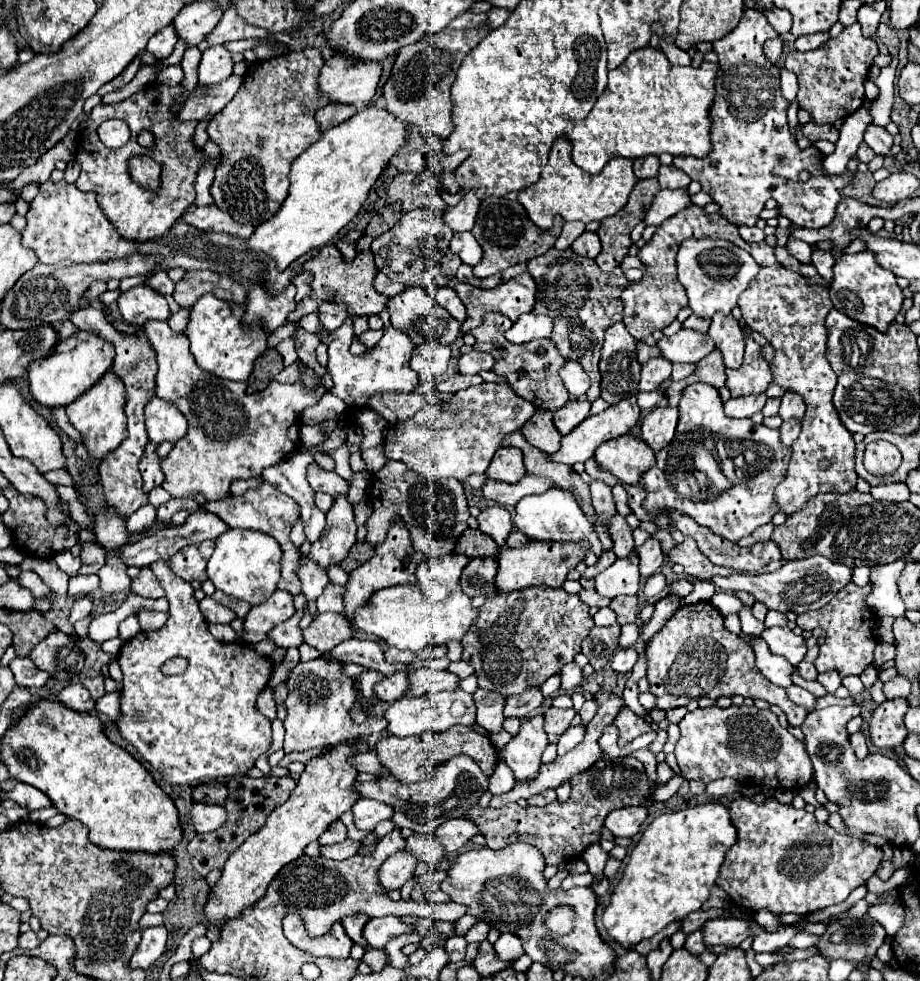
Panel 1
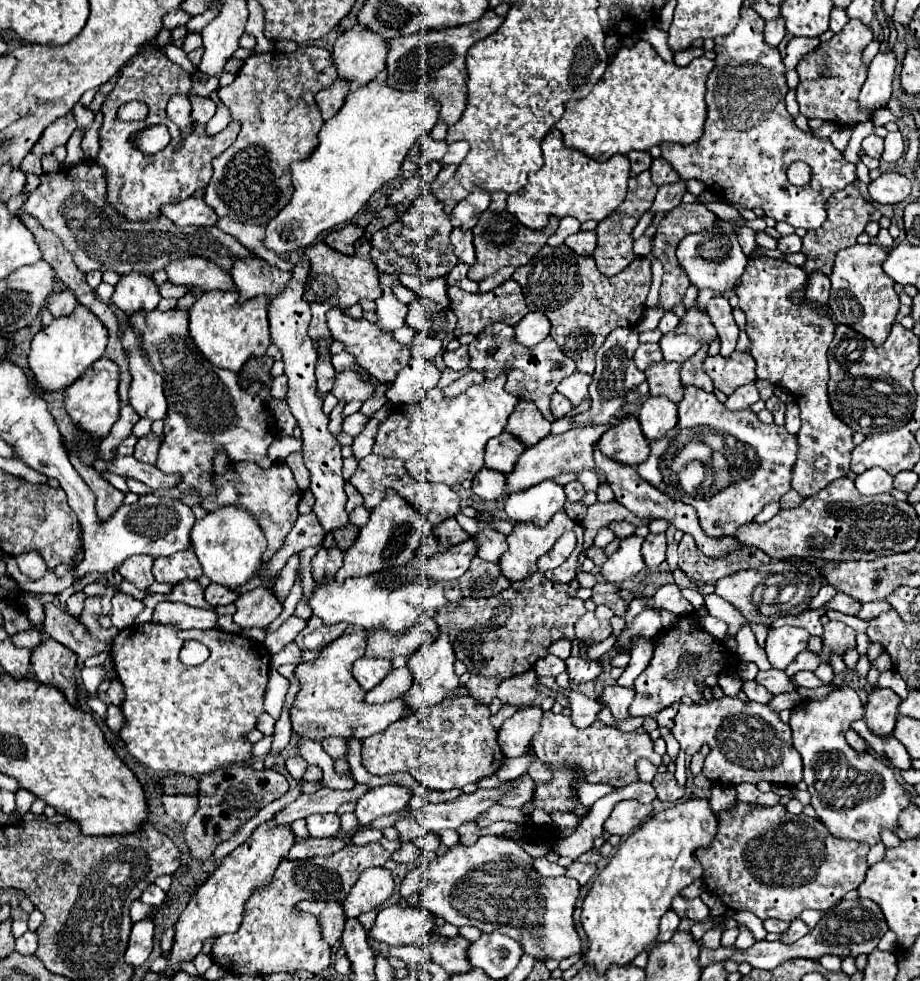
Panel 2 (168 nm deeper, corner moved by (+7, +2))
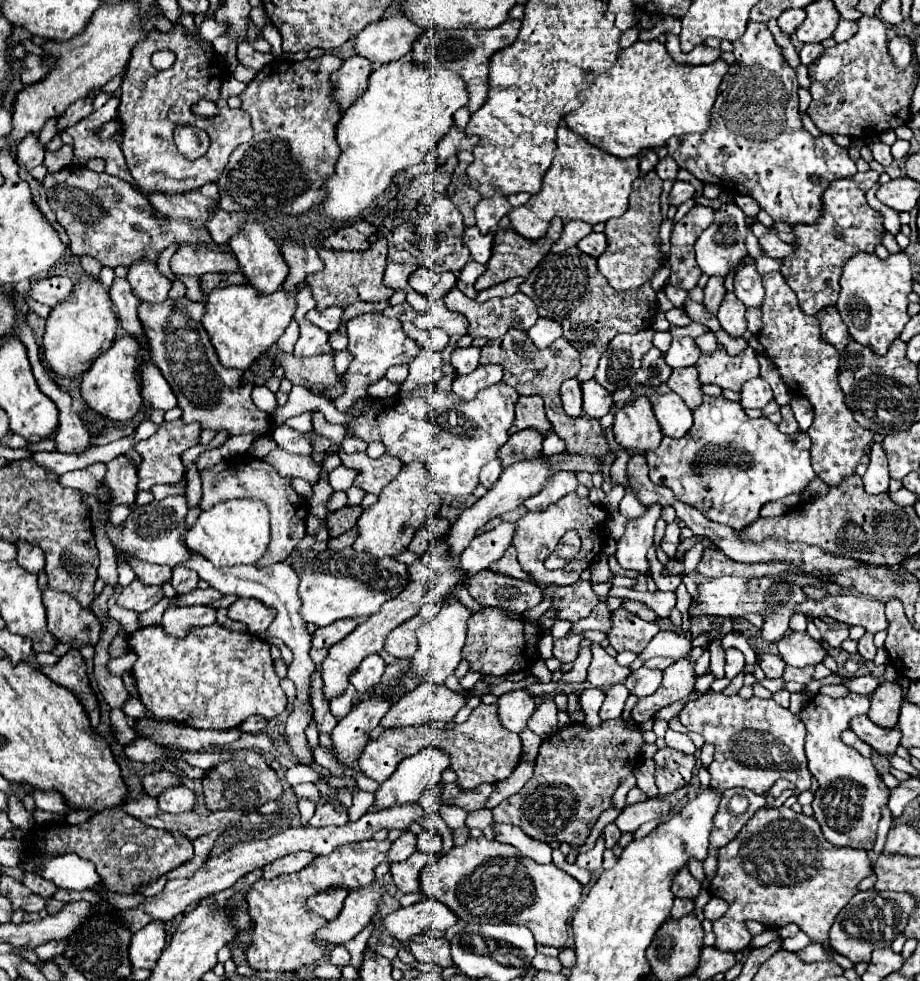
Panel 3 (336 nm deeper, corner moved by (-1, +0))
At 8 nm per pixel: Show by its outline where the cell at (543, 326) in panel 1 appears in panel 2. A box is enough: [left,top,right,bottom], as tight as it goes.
[514,312,550,346]

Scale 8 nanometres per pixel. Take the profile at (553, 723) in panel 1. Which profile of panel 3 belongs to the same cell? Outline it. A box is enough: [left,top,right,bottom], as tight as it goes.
[492,718,644,850]

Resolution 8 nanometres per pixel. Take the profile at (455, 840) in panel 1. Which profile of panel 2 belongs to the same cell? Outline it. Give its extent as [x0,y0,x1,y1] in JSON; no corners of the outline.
[414,832,440,852]

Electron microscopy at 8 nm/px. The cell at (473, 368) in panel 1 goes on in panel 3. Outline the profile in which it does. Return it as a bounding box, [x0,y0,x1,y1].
[450,346,480,374]

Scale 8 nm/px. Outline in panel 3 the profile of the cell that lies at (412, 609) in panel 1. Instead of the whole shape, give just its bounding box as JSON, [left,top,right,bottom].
[288,546,408,626]

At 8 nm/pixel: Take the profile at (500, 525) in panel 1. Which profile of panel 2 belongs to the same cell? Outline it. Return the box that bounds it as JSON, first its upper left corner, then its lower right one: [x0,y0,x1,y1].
[476,512,508,562]

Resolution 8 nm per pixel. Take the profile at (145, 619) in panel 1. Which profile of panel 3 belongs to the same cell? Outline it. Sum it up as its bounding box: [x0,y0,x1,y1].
[116,578,164,612]

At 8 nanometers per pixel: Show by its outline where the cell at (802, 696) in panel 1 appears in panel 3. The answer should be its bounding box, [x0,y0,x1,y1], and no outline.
[758,652,784,678]

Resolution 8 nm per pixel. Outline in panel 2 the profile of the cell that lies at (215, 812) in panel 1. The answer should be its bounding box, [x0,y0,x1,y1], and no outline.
[162,796,198,824]

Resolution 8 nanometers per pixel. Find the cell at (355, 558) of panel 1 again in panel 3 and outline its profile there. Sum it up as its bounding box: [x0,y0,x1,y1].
[326,506,362,538]

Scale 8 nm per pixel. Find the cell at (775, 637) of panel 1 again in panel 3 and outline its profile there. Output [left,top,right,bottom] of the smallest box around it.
[778,632,828,668]

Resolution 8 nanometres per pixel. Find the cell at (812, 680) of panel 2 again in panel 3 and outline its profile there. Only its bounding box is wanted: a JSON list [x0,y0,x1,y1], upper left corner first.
[846,674,878,696]

